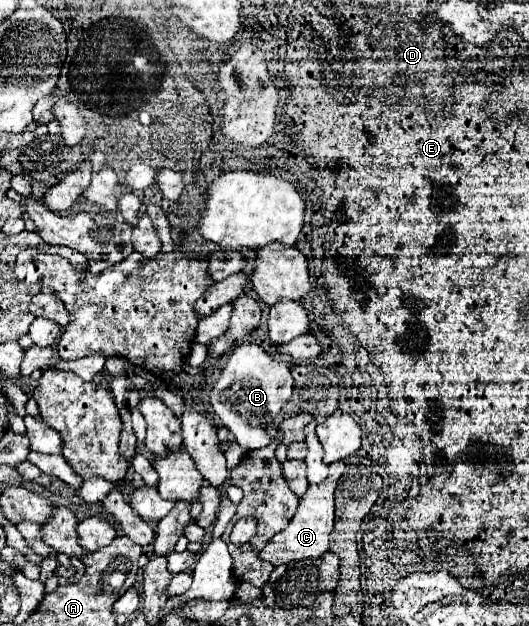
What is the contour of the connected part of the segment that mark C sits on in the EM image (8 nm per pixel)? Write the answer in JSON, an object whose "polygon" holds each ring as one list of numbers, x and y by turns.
{"polygon":[[338,460,334,464,330,464,330,474,322,484,310,484,306,494,300,498,300,506,294,514,294,518,290,520,290,524,286,526,286,530,278,532,262,550,264,560,278,564,288,564,294,560,306,560,306,558,320,558,326,550,328,550,328,536,332,532,334,526,334,490,336,484,344,472,346,464,344,460]]}

